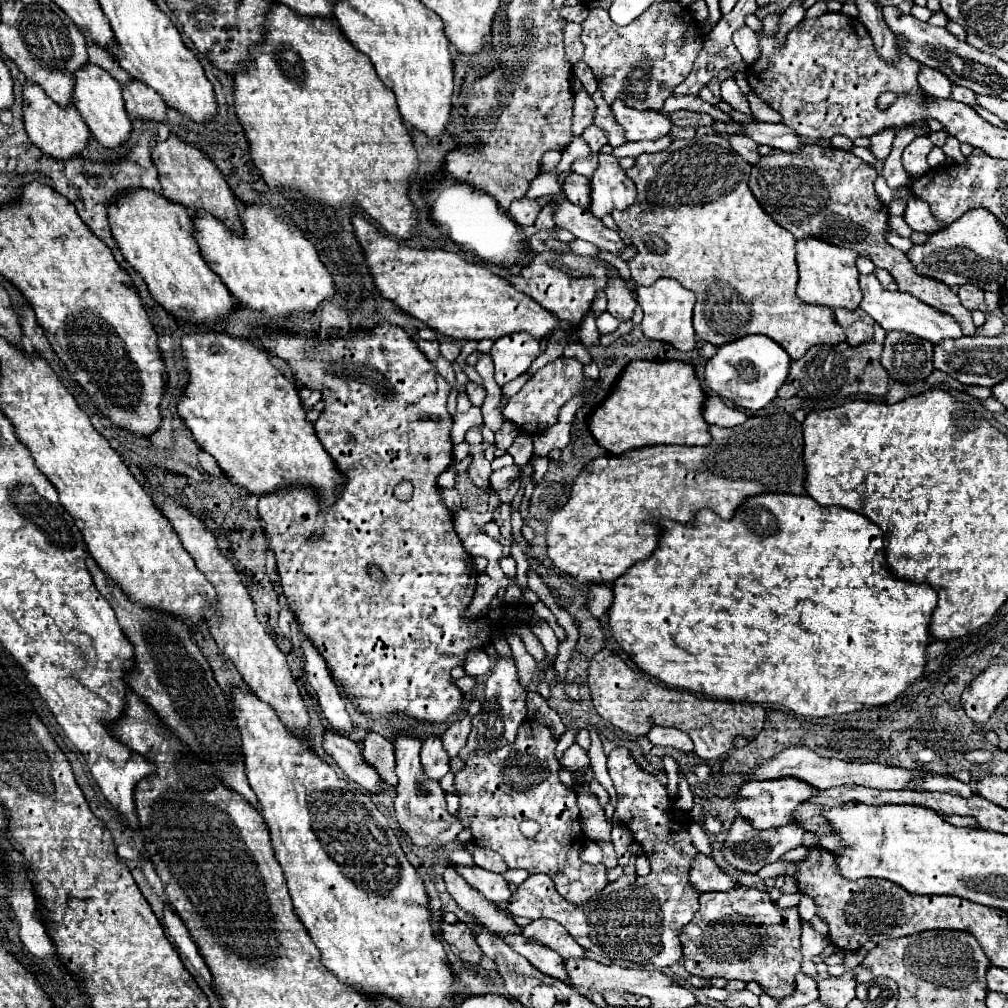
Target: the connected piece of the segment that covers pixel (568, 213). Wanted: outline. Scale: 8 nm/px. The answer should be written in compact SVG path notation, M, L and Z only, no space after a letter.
M559 199L557 203L559 203L559 207L557 207L557 213L555 213L555 223L561 229L567 229L577 239L589 241L589 243L597 245L599 249L605 249L605 251L619 257L625 243L623 243L623 239L619 237L617 231L607 229L601 219L593 217L587 211L581 211L581 207L573 205L567 199Z

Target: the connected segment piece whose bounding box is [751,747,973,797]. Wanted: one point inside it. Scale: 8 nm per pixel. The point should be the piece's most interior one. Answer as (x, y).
(800, 762)

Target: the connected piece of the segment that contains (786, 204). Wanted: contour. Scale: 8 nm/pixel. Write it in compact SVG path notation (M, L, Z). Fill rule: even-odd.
M807 145L805 149L801 149L797 153L785 153L785 151L773 149L769 155L761 157L761 161L757 165L753 165L753 171L749 177L749 189L753 191L753 195L757 197L761 207L781 227L791 231L795 235L795 239L801 239L809 233L815 233L815 237L821 237L821 239L825 239L833 245L839 245L839 247L849 247L849 249L857 251L859 255L869 257L875 263L875 267L887 269L893 275L893 279L899 285L899 291L907 291L913 297L917 297L919 301L925 301L927 305L933 305L935 309L951 313L953 317L957 317L957 321L961 321L961 325L965 325L965 329L973 329L971 313L959 303L957 293L953 293L945 283L941 283L933 277L917 275L911 259L907 255L901 255L903 251L899 251L887 243L889 213L887 213L887 207L875 195L875 187L873 187L875 179L877 179L875 167L871 167L863 159L855 157L851 151L843 151L843 149L835 149L835 147L821 149L815 145Z

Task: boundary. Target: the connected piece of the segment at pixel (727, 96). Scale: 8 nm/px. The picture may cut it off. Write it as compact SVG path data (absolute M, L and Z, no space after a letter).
M733 77L721 81L721 97L723 97L735 111L741 111L741 113L745 113L745 115L751 115L747 97L741 95L739 85L737 85L737 81L735 81Z

